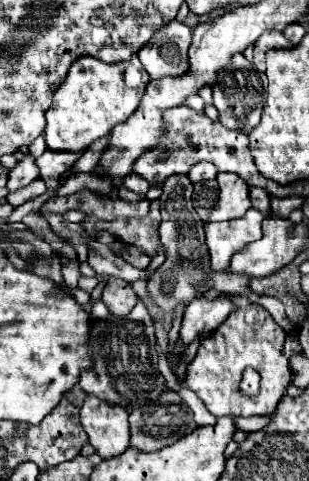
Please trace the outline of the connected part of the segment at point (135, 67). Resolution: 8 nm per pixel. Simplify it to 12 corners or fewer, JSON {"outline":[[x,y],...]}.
{"outline":[[74,61],[46,111],[50,151],[86,151],[140,105],[150,77]]}

